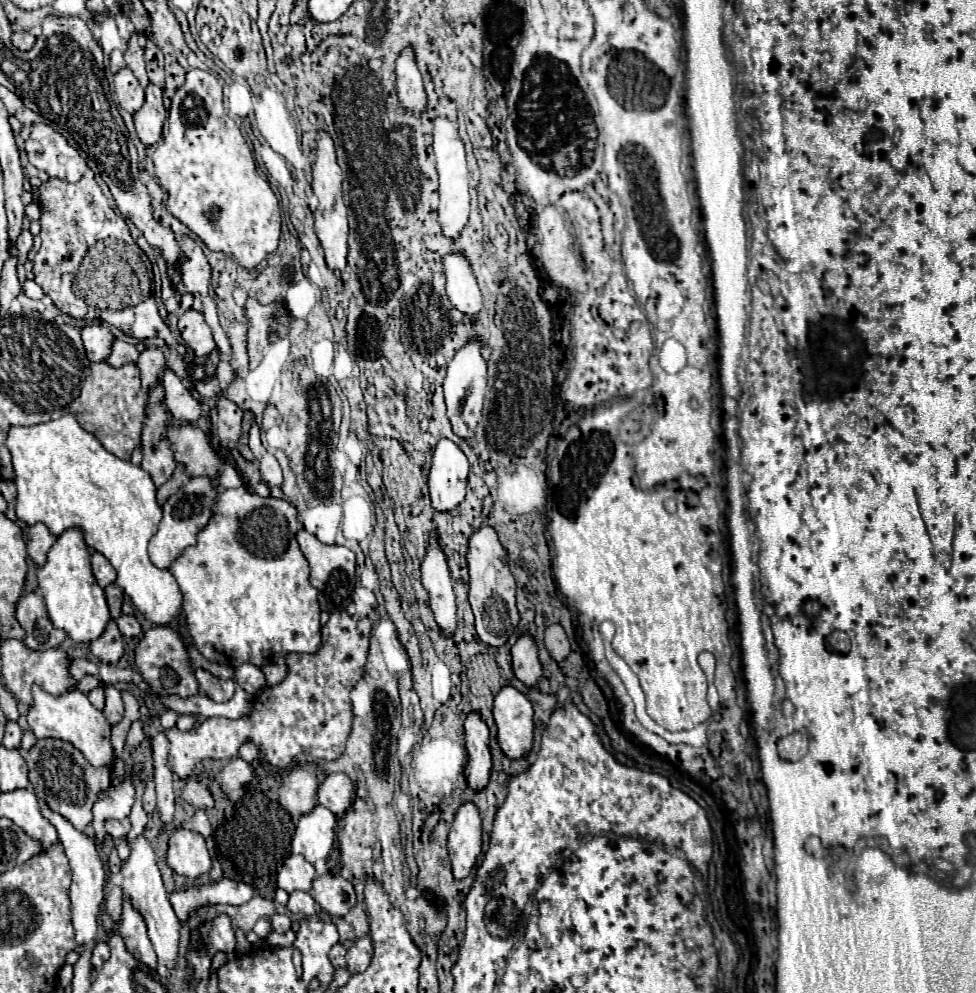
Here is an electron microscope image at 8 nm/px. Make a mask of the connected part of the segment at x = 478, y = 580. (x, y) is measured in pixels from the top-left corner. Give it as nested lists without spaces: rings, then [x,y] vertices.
[[[486,525],[472,533],[468,541],[466,561],[470,575],[470,605],[476,615],[478,637],[492,647],[500,647],[508,641],[514,627],[518,625],[518,609],[514,601],[516,583],[506,565],[506,549],[498,541],[498,533],[494,527]]]

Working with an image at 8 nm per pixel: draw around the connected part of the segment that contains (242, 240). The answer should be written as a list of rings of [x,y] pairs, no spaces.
[[[188,71],[186,83],[172,97],[168,135],[164,137],[164,143],[156,147],[152,161],[160,187],[168,191],[168,211],[190,231],[194,231],[210,251],[232,255],[232,259],[246,269],[258,267],[260,261],[276,251],[282,227],[278,199],[268,179],[258,173],[252,149],[240,133],[240,127],[234,123],[234,119],[228,117],[222,105],[222,85],[210,71]]]

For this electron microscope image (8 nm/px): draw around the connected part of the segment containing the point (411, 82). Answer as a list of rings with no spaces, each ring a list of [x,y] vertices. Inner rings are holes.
[[[404,49],[398,57],[398,65],[396,65],[396,89],[398,89],[398,99],[402,103],[402,107],[410,109],[412,113],[422,113],[426,107],[426,93],[424,93],[424,85],[422,85],[422,75],[416,67],[414,61],[414,53],[412,49]]]

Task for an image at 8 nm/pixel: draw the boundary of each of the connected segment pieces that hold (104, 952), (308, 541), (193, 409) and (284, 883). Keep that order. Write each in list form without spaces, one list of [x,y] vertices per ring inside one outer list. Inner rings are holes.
[[[98,941],[94,945],[94,951],[92,951],[92,965],[98,969],[106,959],[108,959],[108,953],[110,953],[110,947],[106,941]]]
[[[300,529],[296,539],[300,543],[302,553],[306,555],[308,563],[310,563],[310,581],[318,589],[320,609],[328,611],[328,613],[340,611],[342,607],[346,609],[350,605],[350,601],[352,601],[352,589],[354,589],[354,583],[356,583],[356,555],[346,547],[326,545],[322,541],[318,541],[306,529]]]
[[[164,369],[164,387],[168,389],[166,405],[178,423],[194,423],[202,413],[202,403],[192,397],[188,387],[170,371]]]
[[[290,855],[278,873],[278,887],[286,893],[310,891],[314,877],[316,869],[312,863],[308,863],[300,855]]]

